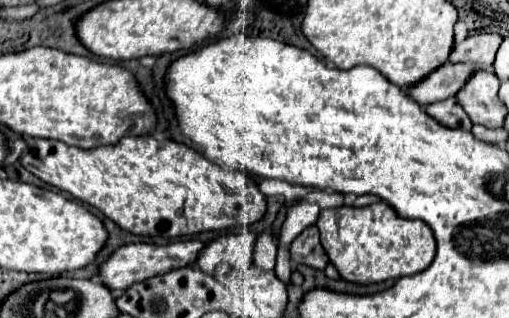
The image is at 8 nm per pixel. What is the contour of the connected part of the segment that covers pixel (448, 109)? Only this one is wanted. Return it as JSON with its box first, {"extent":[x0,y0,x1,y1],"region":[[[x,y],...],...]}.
{"extent":[426,98,472,130],"region":[[[446,98],[440,102],[434,102],[426,108],[426,112],[436,118],[440,124],[446,124],[450,128],[464,128],[464,130],[472,130],[472,122],[466,116],[466,112],[462,110],[462,106],[458,104],[456,98]]]}

